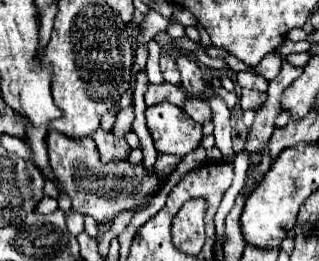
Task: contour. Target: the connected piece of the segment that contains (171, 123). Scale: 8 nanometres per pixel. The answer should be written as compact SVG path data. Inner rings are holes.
M172 103L146 107L146 125L158 153L184 157L202 141L202 125Z

